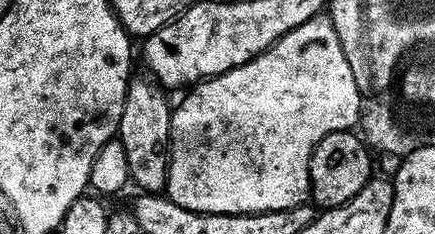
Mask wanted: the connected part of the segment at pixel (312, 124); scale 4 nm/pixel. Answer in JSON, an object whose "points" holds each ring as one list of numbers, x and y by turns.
{"points":[[326,16,310,18,304,24,292,28,292,32,276,39,265,52,256,56,251,62,245,62,242,66,232,68,223,74,217,74,214,78,205,79,197,83,187,94,190,95,179,106,175,105,172,110,169,144,170,171,166,177,165,193,176,204,180,204,180,208,209,214,263,214,303,205,311,197,310,157,316,144,320,144,320,140,324,140,324,136,332,132,353,131,359,125,359,118,364,107,363,91,359,90,356,84,356,76,352,76,352,68,348,68,348,60,336,36,336,28]]}

